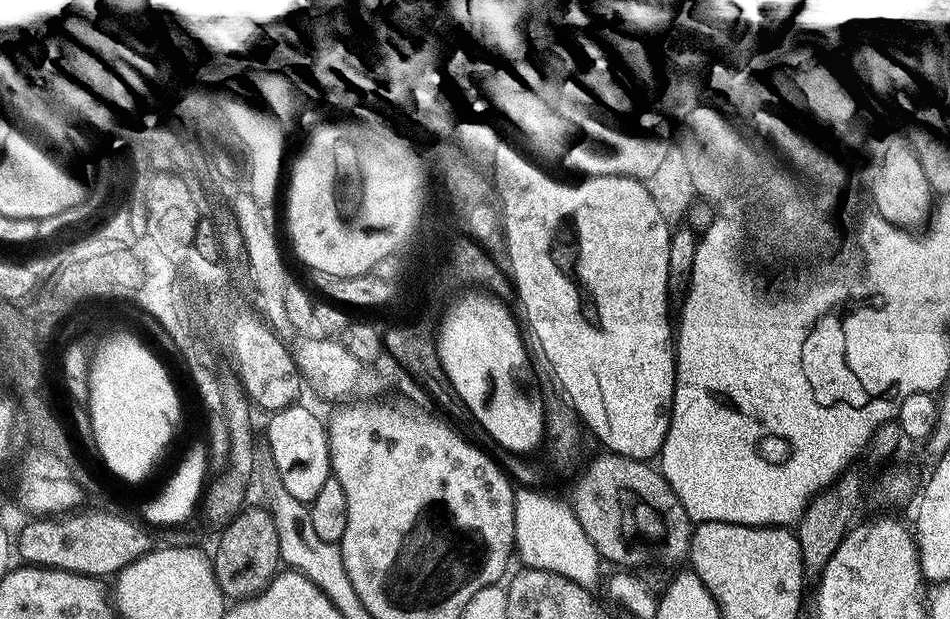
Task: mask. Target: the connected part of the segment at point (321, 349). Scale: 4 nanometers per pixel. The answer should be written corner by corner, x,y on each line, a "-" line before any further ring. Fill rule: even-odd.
316,336
305,342
297,341
292,348
292,357
298,366
305,387
324,402
333,404
359,402
361,400
377,399
388,386
387,378
375,367
364,364
355,358
333,337

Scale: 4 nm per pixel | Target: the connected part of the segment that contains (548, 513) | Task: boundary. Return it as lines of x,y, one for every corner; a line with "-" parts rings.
519,487
515,493
514,548
517,557
527,568
550,570
576,582
588,591
593,591
600,578
602,559
594,544
582,530
569,503
546,496
534,488

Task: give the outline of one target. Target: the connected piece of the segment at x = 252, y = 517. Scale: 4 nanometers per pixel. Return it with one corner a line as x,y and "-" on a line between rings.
267,507
240,511
219,536
216,556
211,557
211,562
222,594
232,602
249,600
251,596
258,595
276,577
282,564
278,546
278,526
274,526
271,511

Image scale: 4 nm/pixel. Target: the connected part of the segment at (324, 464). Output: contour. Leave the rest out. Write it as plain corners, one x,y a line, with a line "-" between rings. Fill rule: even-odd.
293,406
271,413
268,420
268,448
272,451
271,467
294,498
310,502
323,484
330,479
332,459
328,449
328,430
323,419
319,420
308,408

